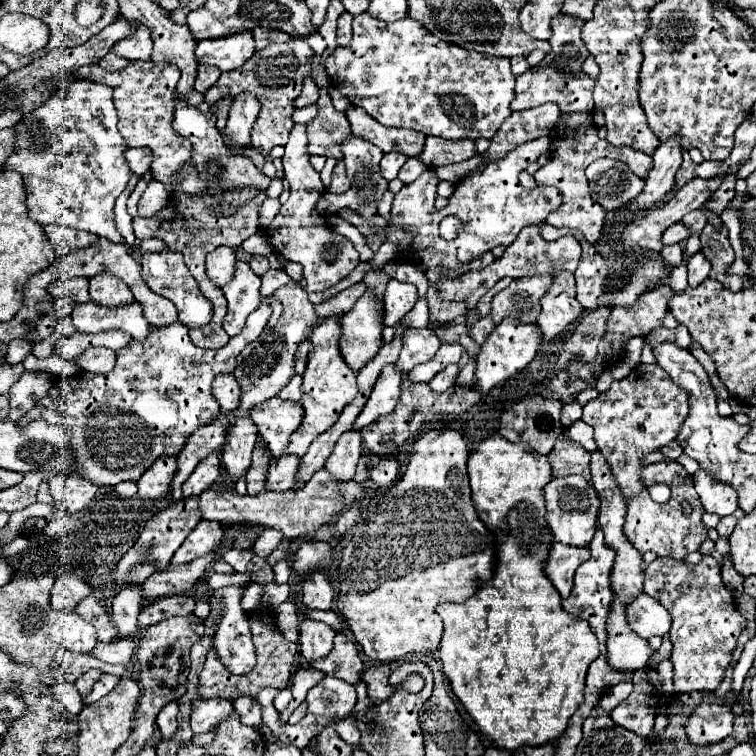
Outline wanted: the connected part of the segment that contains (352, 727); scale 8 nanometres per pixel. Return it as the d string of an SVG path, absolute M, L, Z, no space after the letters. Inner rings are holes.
M349 717L349 719L343 719L343 721L339 721L337 725L335 725L335 731L339 733L339 737L343 739L343 741L347 741L349 745L353 745L353 747L361 747L361 735L359 735L359 729L357 729L357 725L355 725L355 721Z

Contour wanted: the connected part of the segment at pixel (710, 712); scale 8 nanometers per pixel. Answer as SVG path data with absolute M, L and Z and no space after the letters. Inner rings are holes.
M707 695L699 709L687 721L687 735L697 745L717 743L731 733L733 713L723 701Z

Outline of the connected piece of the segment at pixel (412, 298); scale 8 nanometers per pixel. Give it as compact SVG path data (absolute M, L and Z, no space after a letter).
M391 279L387 283L383 303L385 303L385 325L395 325L407 311L413 309L417 301L417 287L411 283L401 283Z

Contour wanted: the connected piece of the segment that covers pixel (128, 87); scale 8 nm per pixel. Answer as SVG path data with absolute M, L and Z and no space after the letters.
M129 61L129 65L121 71L105 71L101 65L89 65L79 69L79 79L91 79L91 81L101 81L113 87L113 101L117 107L119 115L119 131L127 143L127 147L149 147L153 151L153 163L151 163L151 173L157 181L161 181L167 189L167 193L175 191L185 191L185 193L221 193L223 191L223 213L231 215L243 201L255 197L257 189L255 187L237 187L237 189L219 189L211 185L211 179L215 177L217 169L211 165L207 173L197 175L197 177L185 177L177 179L175 171L191 161L191 143L181 137L179 133L173 131L171 121L173 121L173 91L179 81L181 73L175 65L167 63L153 63L153 61Z

